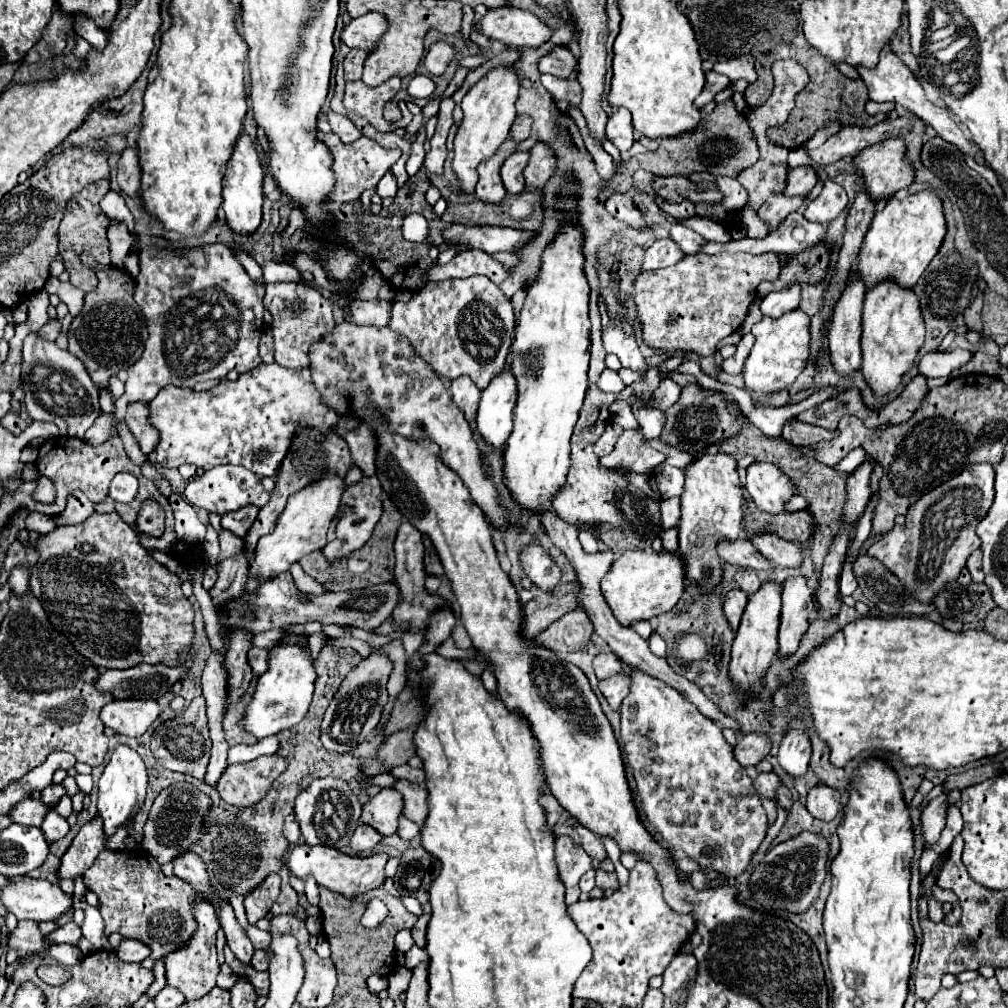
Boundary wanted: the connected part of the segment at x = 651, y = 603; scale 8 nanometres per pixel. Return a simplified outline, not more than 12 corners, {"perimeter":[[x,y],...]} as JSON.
{"perimeter":[[621,552],[601,592],[621,626],[669,612],[679,554]]}

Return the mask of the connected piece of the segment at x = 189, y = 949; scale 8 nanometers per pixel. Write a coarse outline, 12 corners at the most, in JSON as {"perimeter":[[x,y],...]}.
{"perimeter":[[195,896],[197,930],[167,954],[167,984],[197,1000],[215,988],[219,918]]}

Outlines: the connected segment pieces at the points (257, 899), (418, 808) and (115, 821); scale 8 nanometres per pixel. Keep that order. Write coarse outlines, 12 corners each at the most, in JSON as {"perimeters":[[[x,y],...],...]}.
{"perimeters":[[[277,874],[245,898],[249,924],[267,916],[279,896]],[[397,780],[411,822],[423,828],[427,818],[427,786]],[[117,746],[99,778],[97,816],[105,838],[145,802],[147,770]]]}

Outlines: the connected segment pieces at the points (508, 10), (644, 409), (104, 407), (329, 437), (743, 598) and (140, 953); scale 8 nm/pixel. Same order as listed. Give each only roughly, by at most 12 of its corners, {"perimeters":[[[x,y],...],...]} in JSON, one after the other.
{"perimeters":[[[489,10],[477,28],[507,46],[539,48],[553,34],[531,10]],[[645,402],[632,411],[647,439],[661,433],[663,411]],[[99,389],[99,404],[103,413],[115,411],[108,389]],[[301,430],[275,476],[271,500],[247,532],[253,562],[257,540],[269,534],[287,498],[335,472],[353,468],[347,442]],[[739,588],[725,594],[723,612],[733,630],[739,628],[747,594]],[[133,938],[123,940],[117,958],[143,962],[151,948]]]}

